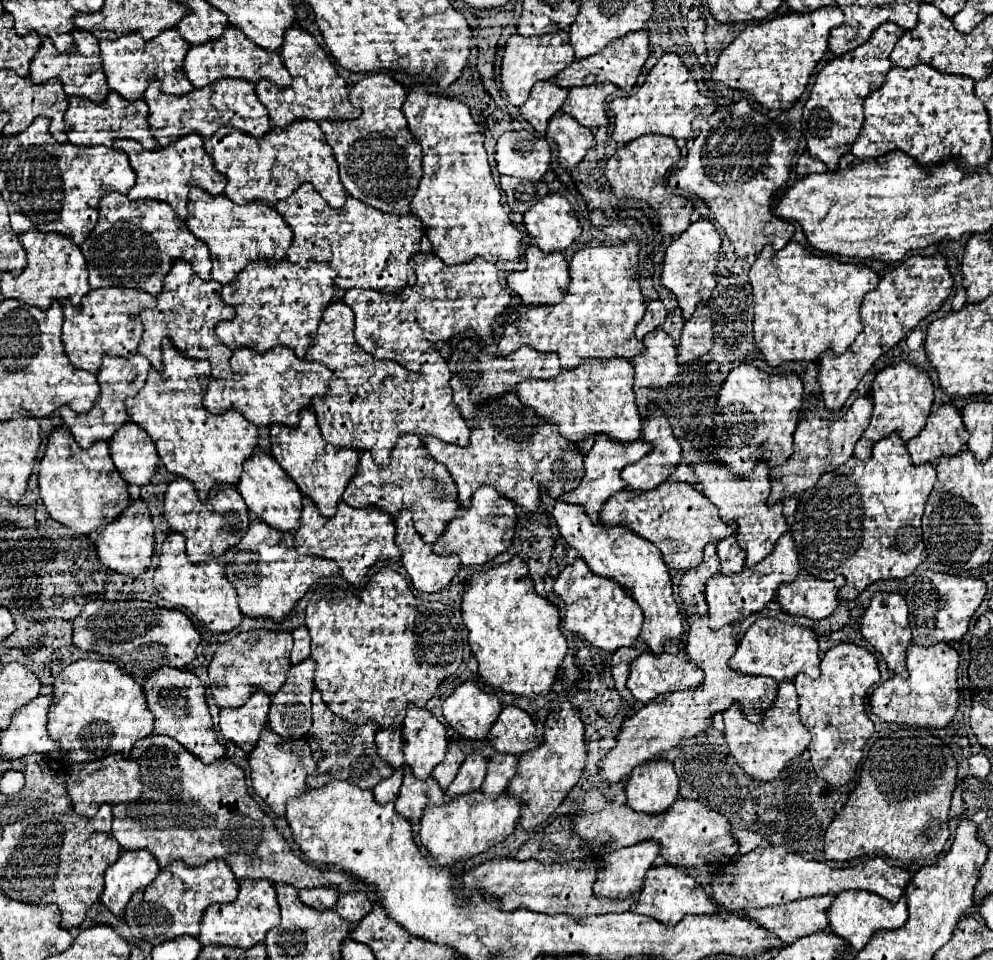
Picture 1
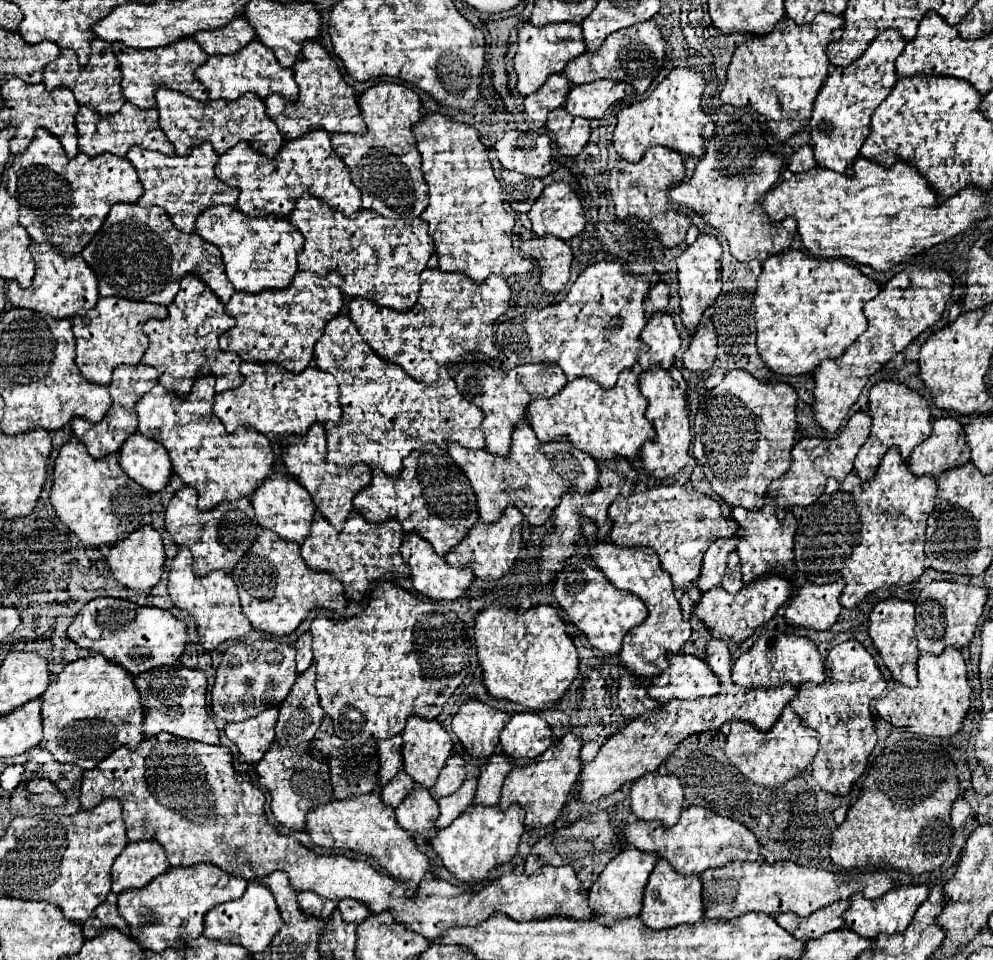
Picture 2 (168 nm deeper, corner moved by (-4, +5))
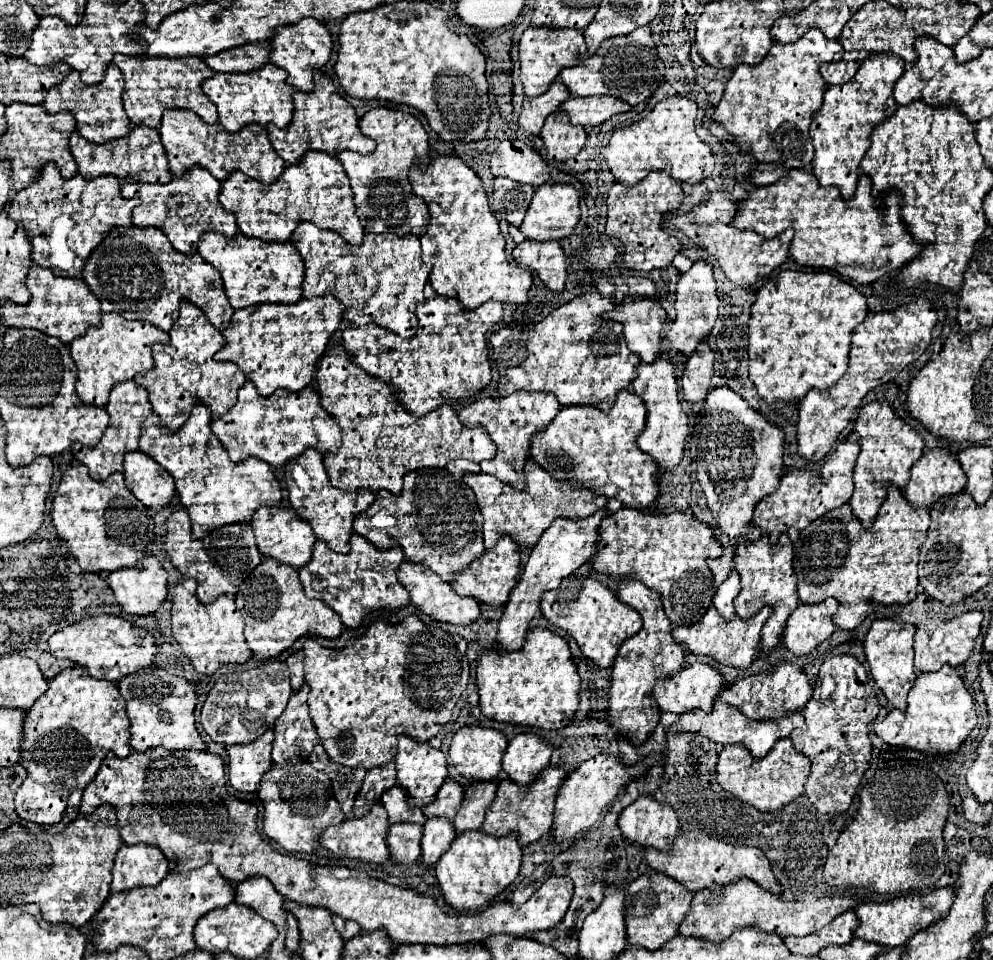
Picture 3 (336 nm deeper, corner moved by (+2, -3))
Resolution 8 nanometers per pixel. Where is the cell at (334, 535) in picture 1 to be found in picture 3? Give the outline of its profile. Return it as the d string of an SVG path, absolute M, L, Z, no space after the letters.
M352 535L348 555L332 553L332 549L328 549L322 541L318 541L314 545L312 561L304 565L298 573L308 597L320 599L326 605L330 605L342 617L342 623L348 629L358 629L368 613L378 609L398 611L410 603L408 591L398 583L396 577L396 571L402 561L404 553L400 547L380 551L372 547L372 543L366 541L364 537Z

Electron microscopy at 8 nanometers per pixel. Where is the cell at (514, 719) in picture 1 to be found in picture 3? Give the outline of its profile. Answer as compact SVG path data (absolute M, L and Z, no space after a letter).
M516 735L504 753L504 771L518 785L530 785L538 773L550 765L554 747L538 735Z

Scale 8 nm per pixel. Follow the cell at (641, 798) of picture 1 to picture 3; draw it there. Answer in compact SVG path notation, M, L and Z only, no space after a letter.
M638 797L632 805L628 805L618 817L618 827L620 827L626 841L638 843L642 847L654 847L654 849L664 851L664 853L670 851L674 839L678 837L678 817L676 817L676 813L672 811L670 805L658 803L652 797Z

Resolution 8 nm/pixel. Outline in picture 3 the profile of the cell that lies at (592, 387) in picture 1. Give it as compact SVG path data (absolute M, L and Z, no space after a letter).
M620 391L610 413L600 413L588 405L560 409L548 429L532 437L532 459L558 481L574 481L598 495L622 501L624 507L646 509L660 495L658 465L636 445L646 425L646 409L640 397Z

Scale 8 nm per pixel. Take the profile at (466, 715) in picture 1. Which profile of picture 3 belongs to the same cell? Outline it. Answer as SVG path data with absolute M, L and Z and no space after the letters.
M462 727L450 745L450 765L470 781L492 781L502 773L506 737L496 729Z

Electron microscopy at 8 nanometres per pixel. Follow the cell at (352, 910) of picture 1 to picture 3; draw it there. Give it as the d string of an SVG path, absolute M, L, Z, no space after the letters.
M334 917L334 925L336 925L336 931L342 935L344 941L350 941L352 937L362 933L362 929L360 929L360 925L356 921L346 921L342 917Z

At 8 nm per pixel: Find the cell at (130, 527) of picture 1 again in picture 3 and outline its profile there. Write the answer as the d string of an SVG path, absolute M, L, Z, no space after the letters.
M154 555L144 557L136 569L110 573L108 585L118 605L130 615L152 615L168 597L168 573Z

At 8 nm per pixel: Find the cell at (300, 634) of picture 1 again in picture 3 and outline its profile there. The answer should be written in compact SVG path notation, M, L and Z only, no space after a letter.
M298 651L286 659L286 665L290 669L290 685L294 691L298 691L304 685L304 653Z

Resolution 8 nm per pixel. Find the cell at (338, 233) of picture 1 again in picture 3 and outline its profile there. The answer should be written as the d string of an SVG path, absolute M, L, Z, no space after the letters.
M302 221L292 235L292 243L304 259L306 277L302 289L306 299L334 295L344 306L342 320L360 327L376 323L404 339L416 335L416 305L424 301L422 289L430 273L430 265L424 265L420 259L422 251L416 235L398 237L392 233L366 233L364 243L356 247L348 245L338 233L318 229L316 225Z

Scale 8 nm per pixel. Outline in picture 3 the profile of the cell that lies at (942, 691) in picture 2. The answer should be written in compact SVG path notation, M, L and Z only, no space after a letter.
M944 665L936 673L920 673L912 691L908 693L908 709L894 709L888 717L876 719L872 731L888 745L900 749L914 749L922 753L954 753L976 727L976 711L970 693L966 691L954 667Z

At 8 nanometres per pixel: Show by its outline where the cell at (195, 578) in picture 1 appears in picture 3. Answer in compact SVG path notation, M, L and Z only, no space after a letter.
M182 579L172 597L172 635L190 659L192 667L202 675L214 675L218 667L230 663L246 663L252 653L244 639L244 617L236 609L234 599L224 595L212 605L200 605L196 597L196 581Z

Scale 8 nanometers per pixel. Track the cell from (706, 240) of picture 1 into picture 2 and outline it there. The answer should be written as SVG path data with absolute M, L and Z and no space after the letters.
M698 235L698 239L688 245L676 259L678 267L678 293L680 293L680 319L688 331L694 331L698 327L698 321L706 307L710 307L716 297L720 295L722 281L720 281L720 257L722 257L722 245L714 235Z

